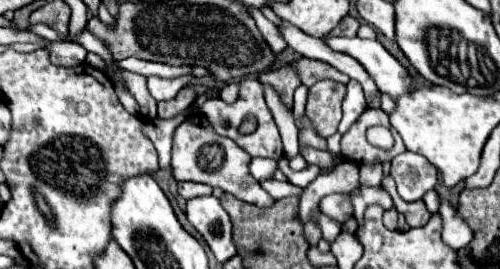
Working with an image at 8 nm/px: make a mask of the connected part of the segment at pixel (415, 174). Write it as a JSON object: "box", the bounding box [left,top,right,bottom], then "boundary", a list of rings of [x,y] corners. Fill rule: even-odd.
{"box":[391,151,437,201],"boundary":[[[405,151],[391,161],[391,177],[397,183],[397,191],[405,201],[421,199],[437,183],[437,171],[427,159]]]}

